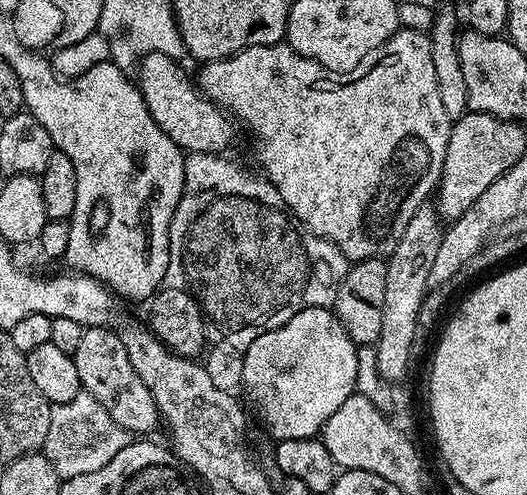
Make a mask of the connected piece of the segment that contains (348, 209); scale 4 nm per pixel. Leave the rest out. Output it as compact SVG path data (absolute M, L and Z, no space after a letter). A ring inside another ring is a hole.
M401 29L396 34L391 35L384 44L372 51L366 57L362 57L359 68L355 71L331 71L320 63L300 55L287 45L277 45L274 47L245 47L237 55L230 55L227 59L214 59L203 64L198 78L198 86L205 95L214 103L220 104L221 108L233 120L245 123L252 130L252 135L256 138L256 159L264 166L263 178L276 186L276 191L282 193L286 201L288 210L293 211L304 226L308 227L320 239L330 241L334 246L340 248L340 252L350 261L362 259L379 259L391 256L392 250L398 245L402 233L406 233L406 225L410 225L410 217L418 213L420 207L429 202L430 196L437 190L440 174L444 168L444 158L446 157L446 145L452 132L452 123L447 115L446 109L442 107L441 94L438 91L438 78L435 77L434 57L431 56L432 40L427 34L420 31L407 31ZM402 135L422 135L426 141L430 141L430 149L434 155L426 155L424 163L422 159L418 163L412 163L416 159L406 159L408 163L394 163L392 161L392 147Z

